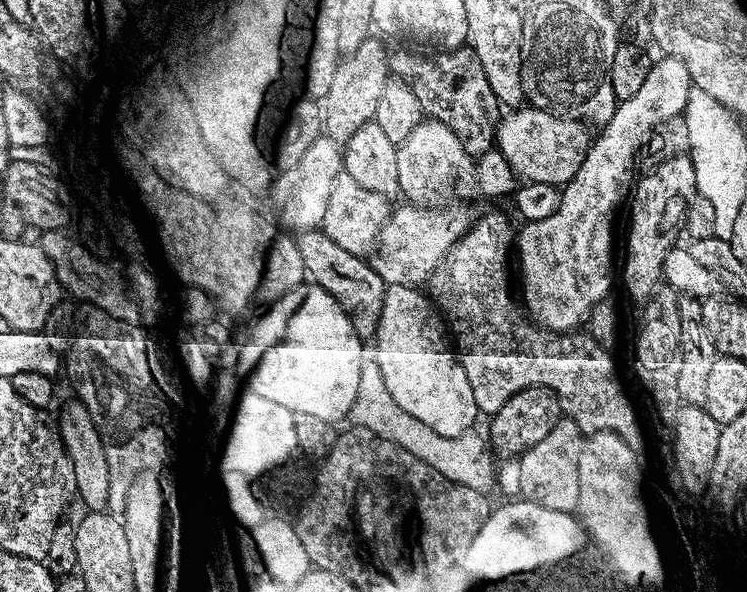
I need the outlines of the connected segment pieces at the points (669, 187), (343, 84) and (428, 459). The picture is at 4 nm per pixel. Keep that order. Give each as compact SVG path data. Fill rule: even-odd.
M685 154L683 156L675 156L674 158L670 158L666 162L655 165L655 167L648 171L652 172L646 173L645 176L641 178L641 180L639 177L639 179L635 181L634 187L630 192L630 204L632 200L632 217L630 217L628 220L628 245L626 245L624 248L624 288L626 291L628 291L628 296L630 299L640 300L639 302L647 301L648 297L651 296L657 288L660 287L664 274L666 254L672 251L674 245L677 243L676 231L678 233L681 231L684 222L684 215L686 214L686 210L688 209L688 203L691 202L693 196L697 195L696 175L694 174L694 162L692 161L691 155Z
M368 39L355 55L341 63L338 78L334 78L334 87L326 101L328 112L326 108L322 119L327 139L333 140L337 146L348 145L358 130L376 119L378 101L382 99L382 90L386 90L390 78L390 60L388 64L388 52L383 46L379 39Z
M372 362L367 363L362 370L359 396L358 416L360 412L360 420L371 435L386 438L387 441L410 450L415 457L421 458L432 469L438 470L446 479L455 484L468 486L487 496L495 491L496 462L493 462L493 453L485 437L483 440L478 434L479 431L464 432L462 436L448 439L435 433L430 426L419 422L418 418L410 416L406 410L398 406L398 402L394 400L390 390L386 387L380 368Z

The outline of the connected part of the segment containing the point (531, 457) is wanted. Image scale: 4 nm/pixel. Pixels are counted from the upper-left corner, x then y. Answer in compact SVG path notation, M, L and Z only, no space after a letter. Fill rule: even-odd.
M561 418L542 442L519 457L523 495L538 502L538 506L546 506L546 510L575 513L579 506L579 455L585 441L586 434L572 419Z

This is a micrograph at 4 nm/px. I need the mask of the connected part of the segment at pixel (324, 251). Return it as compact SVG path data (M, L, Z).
M304 232L296 240L298 254L302 254L304 271L307 279L315 287L326 290L346 310L352 320L354 330L361 338L375 337L384 318L384 294L386 285L375 267L361 256L350 254L350 250L342 250L338 242L334 242L323 232Z

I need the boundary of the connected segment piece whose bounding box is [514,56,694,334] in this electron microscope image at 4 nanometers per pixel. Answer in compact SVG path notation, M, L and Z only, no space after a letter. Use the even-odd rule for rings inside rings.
M669 56L657 61L649 67L646 83L634 98L619 101L610 122L599 131L600 137L591 141L578 174L563 185L557 209L542 221L525 223L515 237L514 252L520 255L527 315L541 329L557 334L579 329L596 304L612 292L612 247L616 244L612 227L620 203L625 203L633 187L636 156L638 160L655 128L689 107L688 95L694 92L682 62Z

